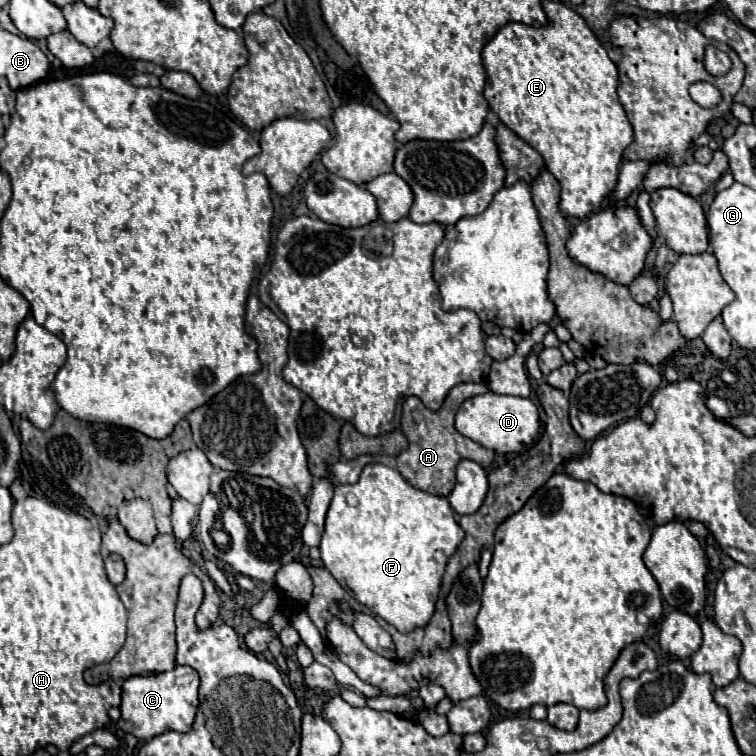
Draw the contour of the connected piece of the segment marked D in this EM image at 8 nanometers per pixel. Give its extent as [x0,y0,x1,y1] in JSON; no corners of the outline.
[456,391,540,453]

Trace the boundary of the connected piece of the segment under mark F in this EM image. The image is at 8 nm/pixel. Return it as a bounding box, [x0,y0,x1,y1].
[320,463,464,633]

